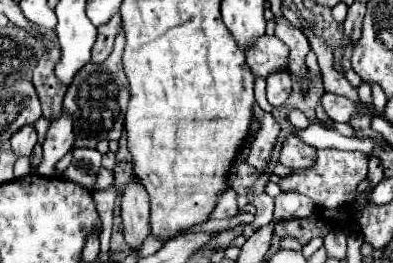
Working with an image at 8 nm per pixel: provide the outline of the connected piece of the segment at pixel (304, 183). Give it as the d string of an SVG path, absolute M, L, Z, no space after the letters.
M317 150L317 164L311 170L293 170L291 176L281 178L281 190L293 190L315 200L317 208L331 224L339 222L341 214L347 214L345 204L355 194L359 180L367 178L367 158L363 152L343 152L343 150Z

